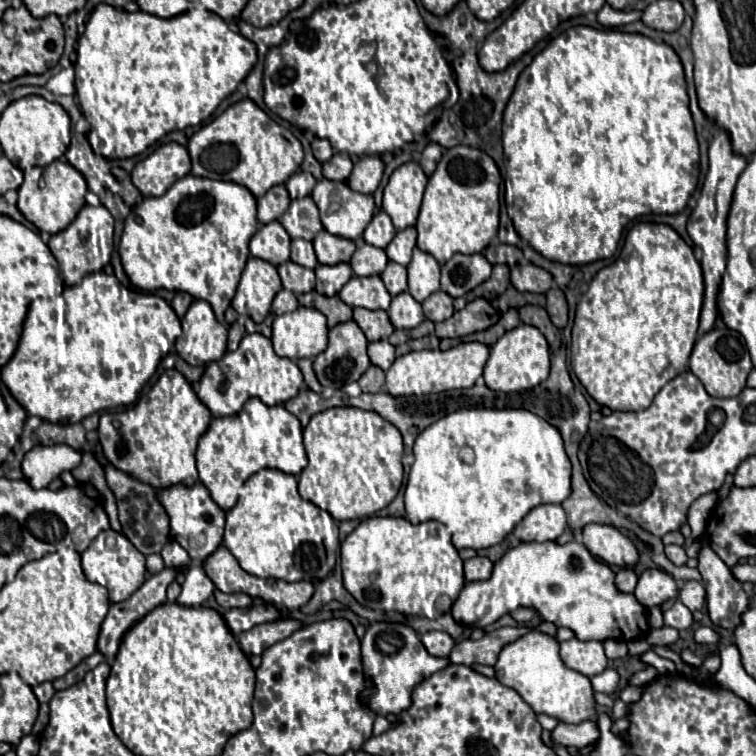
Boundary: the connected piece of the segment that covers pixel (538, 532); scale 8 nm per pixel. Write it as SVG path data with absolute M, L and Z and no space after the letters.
M537 505L515 527L515 537L521 541L555 541L567 525L567 515L561 505Z

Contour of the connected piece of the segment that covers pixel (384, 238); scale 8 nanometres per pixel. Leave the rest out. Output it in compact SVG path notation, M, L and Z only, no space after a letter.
M379 209L373 215L373 219L369 221L369 225L363 233L363 239L375 247L387 247L387 243L393 239L393 235L395 235L395 227L391 223L391 217L383 209Z

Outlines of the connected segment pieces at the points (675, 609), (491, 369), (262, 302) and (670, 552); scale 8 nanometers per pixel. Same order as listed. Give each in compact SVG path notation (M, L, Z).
M675 601L675 603L663 613L663 619L665 619L665 625L675 627L675 629L679 629L679 631L691 627L691 623L693 623L691 611L689 611L681 601Z
M525 323L507 331L491 347L491 355L485 365L483 377L489 389L505 391L505 393L531 389L533 385L539 385L541 381L545 381L545 377L549 377L549 343L545 335L537 327L525 325Z
M249 257L231 305L237 313L245 313L255 323L261 323L267 317L273 297L279 289L281 279L277 267L269 261Z
M665 545L665 555L667 555L667 559L671 559L675 565L685 565L685 561L687 561L685 549L679 547L679 545Z

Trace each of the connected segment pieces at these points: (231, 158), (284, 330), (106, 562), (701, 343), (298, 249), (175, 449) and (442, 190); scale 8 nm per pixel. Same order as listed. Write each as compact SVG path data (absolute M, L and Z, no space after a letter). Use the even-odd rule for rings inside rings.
M249 97L227 107L209 125L203 125L187 143L191 155L191 173L197 177L235 181L247 187L255 197L265 195L273 185L285 183L303 163L299 139L261 111Z
M299 307L273 323L273 347L279 357L315 357L327 349L327 317L315 307Z
M113 529L101 531L93 543L83 551L81 555L81 565L89 581L99 583L109 589L109 599L113 603L129 599L145 581L145 557L143 553L137 553L133 545L129 545L129 539L119 535Z
M721 327L721 329L711 329L697 339L691 353L689 369L693 371L695 377L701 379L711 397L727 399L727 397L737 397L745 389L747 375L753 369L753 363L749 359L745 339L737 331Z
M293 239L291 241L291 259L299 265L305 265L307 269L315 269L319 265L319 261L315 257L313 243L307 239Z
M167 369L157 383L151 387L147 393L147 399L139 399L133 407L119 411L111 417L111 413L103 415L99 421L99 441L103 445L105 457L117 465L117 469L137 477L139 481L145 481L153 487L169 487L175 483L185 483L193 485L198 481L197 465L195 465L195 449L199 437L205 433L211 421L211 411L201 403L197 397L193 385L177 371L177 369Z
M455 145L451 149L445 149L435 173L429 177L423 195L419 219L415 225L417 247L425 253L431 253L439 263L449 261L449 257L453 257L455 253L483 253L499 229L499 183L501 175L495 161L481 149L467 145Z

